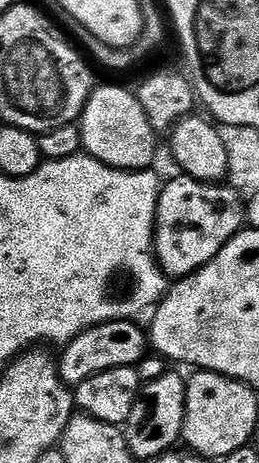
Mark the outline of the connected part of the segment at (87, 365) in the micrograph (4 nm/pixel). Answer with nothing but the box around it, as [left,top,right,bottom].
[58,318,149,389]

